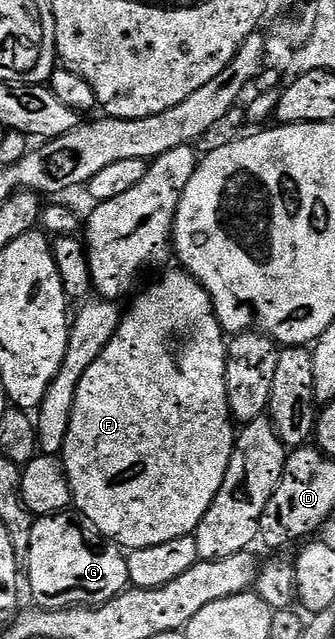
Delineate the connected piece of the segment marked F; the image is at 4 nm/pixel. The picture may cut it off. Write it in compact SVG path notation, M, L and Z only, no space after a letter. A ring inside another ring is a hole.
M187 271L185 277L170 278L170 282L162 285L163 291L159 291L147 303L138 306L138 310L128 310L122 316L121 325L115 331L114 337L103 347L102 353L91 363L91 367L88 367L86 374L79 381L63 452L65 474L73 488L73 505L76 512L91 519L91 523L95 523L95 527L104 537L108 537L126 551L139 547L155 547L155 543L167 543L167 539L196 534L197 524L203 519L203 515L207 515L215 495L219 495L219 487L223 487L235 444L235 422L233 412L229 409L227 393L227 334L213 311L213 300L209 298L206 289ZM173 337L185 337L177 357L173 354Z

